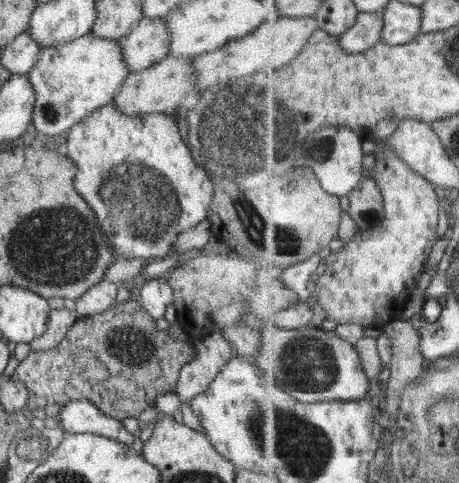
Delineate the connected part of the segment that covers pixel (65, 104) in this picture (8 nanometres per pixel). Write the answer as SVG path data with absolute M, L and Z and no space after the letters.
M91 32L62 45L42 47L37 63L27 73L31 86L35 88L31 126L43 139L63 137L74 124L109 105L127 75L129 68L118 41L98 39Z

